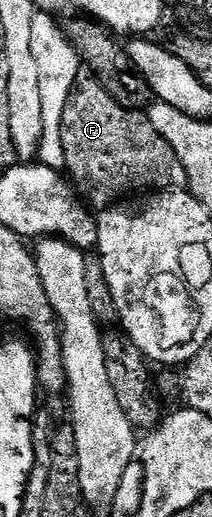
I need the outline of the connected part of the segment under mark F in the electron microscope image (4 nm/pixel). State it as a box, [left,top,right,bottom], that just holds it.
[62,70,187,209]

